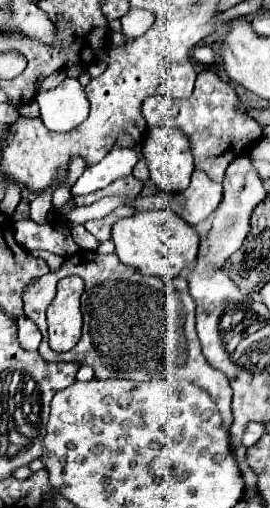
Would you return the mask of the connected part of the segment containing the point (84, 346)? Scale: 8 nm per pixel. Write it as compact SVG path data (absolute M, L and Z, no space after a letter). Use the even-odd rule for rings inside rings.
M85 252L85 254L77 254L77 256L69 256L65 260L65 264L61 266L59 272L49 276L43 276L39 280L33 280L25 292L23 292L23 310L25 316L31 318L41 334L43 334L43 342L39 346L39 354L49 360L49 362L83 362L87 366L91 366L95 370L97 378L129 378L129 380L155 380L161 378L165 374L183 374L181 378L195 382L197 386L201 386L203 390L207 390L211 394L211 398L217 402L221 416L225 418L225 428L229 430L233 416L231 416L231 386L227 376L221 370L215 370L203 356L201 352L201 344L195 332L195 302L191 302L187 292L177 292L175 288L167 286L161 278L157 276L143 276L139 270L125 266L119 262L119 258L115 254L103 256L97 252ZM65 276L81 276L85 280L85 292L83 292L83 302L81 302L81 310L83 310L83 336L81 340L75 344L75 348L71 348L69 352L55 352L51 350L49 342L47 342L47 324L45 324L45 310L53 300L53 292L55 286L61 278Z

